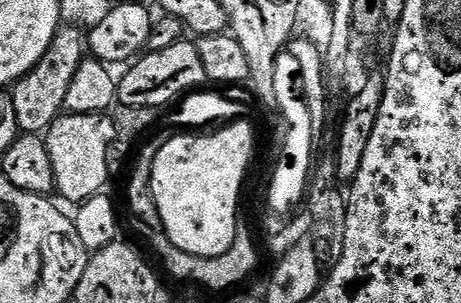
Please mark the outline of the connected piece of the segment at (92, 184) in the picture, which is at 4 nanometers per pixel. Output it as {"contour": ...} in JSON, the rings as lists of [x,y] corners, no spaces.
{"contour":[[[95,112],[61,114],[49,126],[46,139],[50,150],[50,162],[54,166],[56,192],[66,199],[73,200],[79,206],[92,196],[99,196],[105,191],[104,183],[108,180],[108,155],[112,144],[117,143],[116,121],[111,115]]]}

